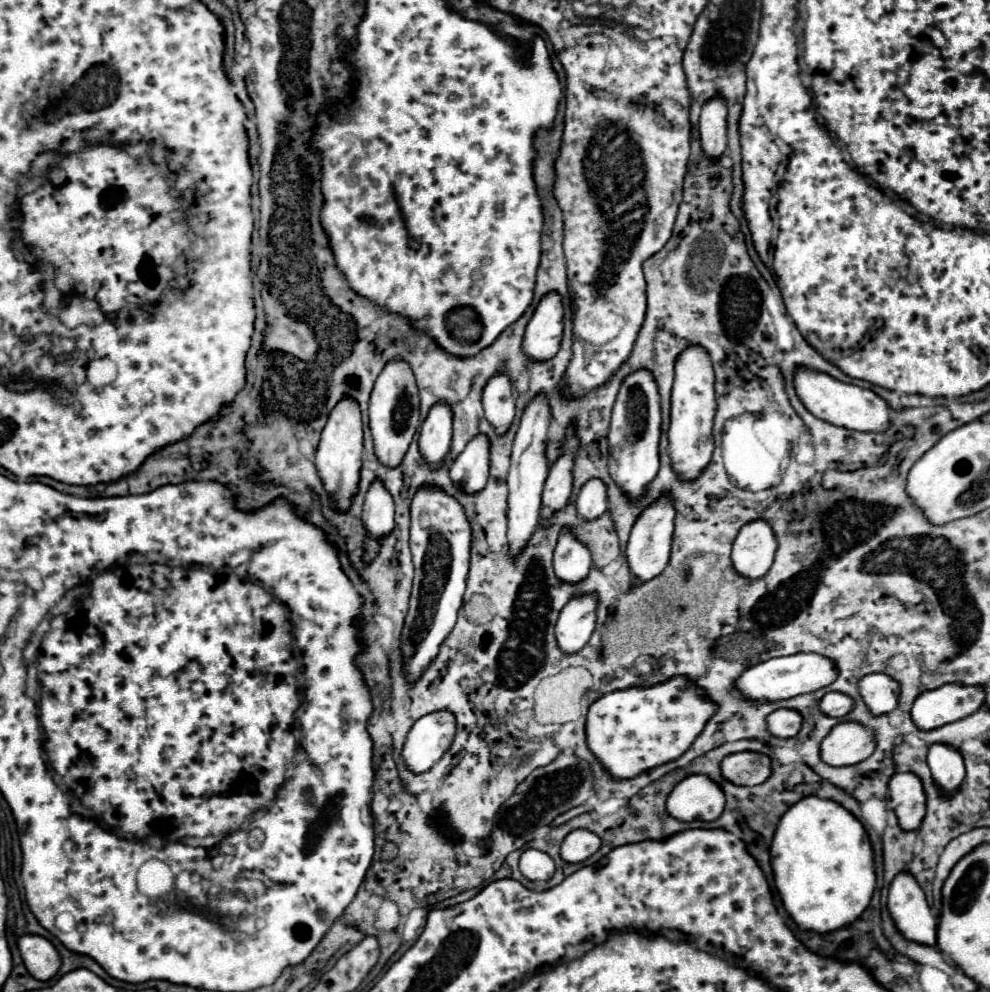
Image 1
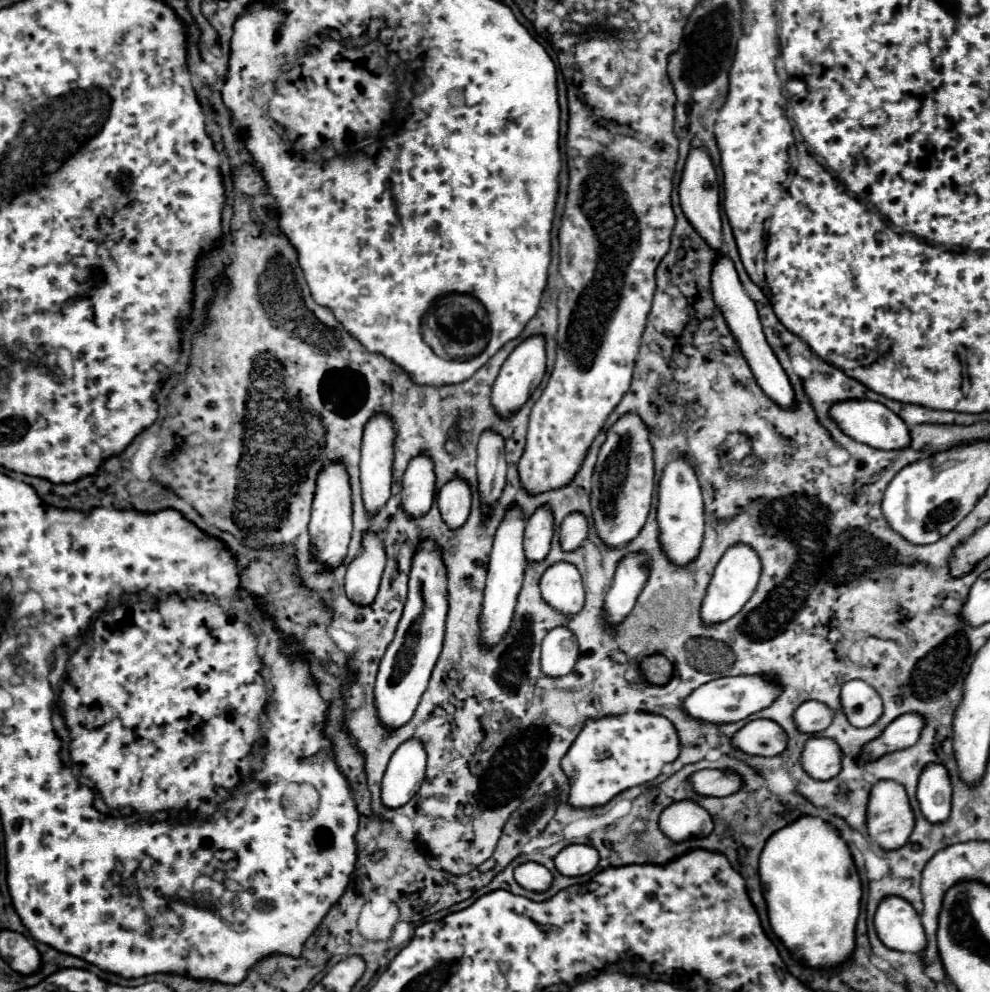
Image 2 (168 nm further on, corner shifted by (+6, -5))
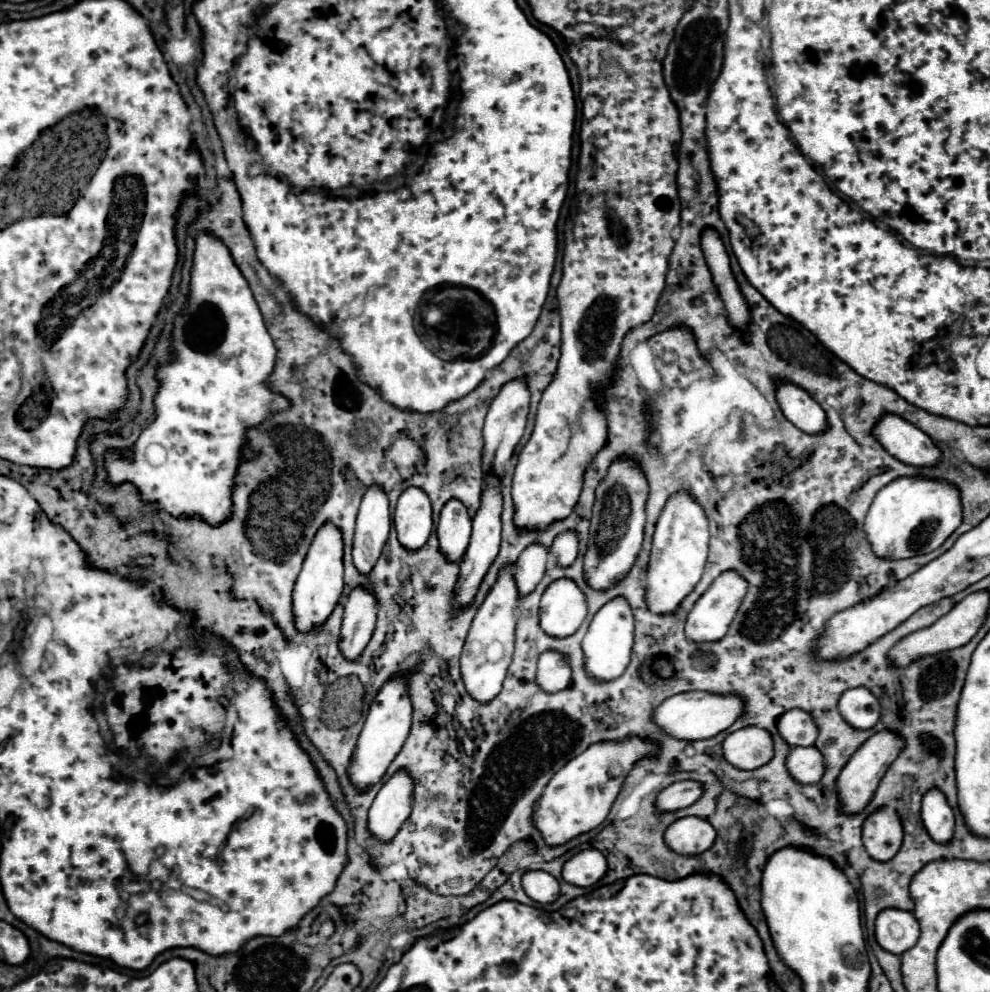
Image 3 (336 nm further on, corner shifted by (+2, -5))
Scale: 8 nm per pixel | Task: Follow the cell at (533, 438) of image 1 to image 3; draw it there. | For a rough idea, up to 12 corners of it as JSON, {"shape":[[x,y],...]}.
{"shape":[[501,570],[461,654],[469,696],[489,704],[513,656],[517,586]]}

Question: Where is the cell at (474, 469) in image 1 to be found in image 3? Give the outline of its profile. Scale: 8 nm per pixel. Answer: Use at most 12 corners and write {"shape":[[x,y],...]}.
{"shape":[[449,500],[437,524],[439,552],[459,562],[471,536],[471,518]]}

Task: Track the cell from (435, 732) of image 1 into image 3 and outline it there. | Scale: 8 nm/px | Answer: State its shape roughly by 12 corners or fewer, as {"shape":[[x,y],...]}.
{"shape":[[393,774],[369,808],[371,836],[391,842],[409,818],[413,780]]}

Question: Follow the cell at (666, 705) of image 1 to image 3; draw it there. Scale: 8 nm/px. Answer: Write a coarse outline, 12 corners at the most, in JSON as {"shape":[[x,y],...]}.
{"shape":[[641,742],[569,760],[533,806],[547,846],[597,828]]}

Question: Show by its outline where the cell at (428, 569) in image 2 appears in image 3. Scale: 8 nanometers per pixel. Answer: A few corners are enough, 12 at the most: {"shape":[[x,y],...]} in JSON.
{"shape":[[401,678],[369,708],[347,774],[367,792],[409,736]]}

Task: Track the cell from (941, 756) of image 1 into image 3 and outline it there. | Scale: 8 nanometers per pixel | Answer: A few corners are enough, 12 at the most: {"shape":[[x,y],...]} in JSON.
{"shape":[[925,794],[921,818],[937,844],[951,842],[955,818],[945,794]]}

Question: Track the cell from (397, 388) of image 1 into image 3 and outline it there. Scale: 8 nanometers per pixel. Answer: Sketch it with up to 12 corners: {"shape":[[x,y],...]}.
{"shape":[[369,486],[357,514],[353,564],[369,574],[391,528],[389,502]]}

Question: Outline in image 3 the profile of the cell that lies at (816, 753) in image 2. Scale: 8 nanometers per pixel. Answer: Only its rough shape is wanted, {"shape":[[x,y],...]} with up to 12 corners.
{"shape":[[815,746],[791,748],[785,768],[795,782],[817,784],[825,764]]}

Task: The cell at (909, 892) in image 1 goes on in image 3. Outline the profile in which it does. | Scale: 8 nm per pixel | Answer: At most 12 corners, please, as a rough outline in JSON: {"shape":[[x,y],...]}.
{"shape":[[883,910],[875,920],[877,944],[903,954],[921,930],[911,912]]}

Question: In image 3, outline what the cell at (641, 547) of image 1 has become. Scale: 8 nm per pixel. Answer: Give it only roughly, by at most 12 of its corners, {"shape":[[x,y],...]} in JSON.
{"shape":[[607,602],[581,642],[585,674],[619,678],[631,660],[633,614]]}

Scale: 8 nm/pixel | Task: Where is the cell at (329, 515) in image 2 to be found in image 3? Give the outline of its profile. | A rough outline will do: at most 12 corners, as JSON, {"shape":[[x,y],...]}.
{"shape":[[325,524],[293,588],[301,634],[331,616],[343,592],[341,532]]}

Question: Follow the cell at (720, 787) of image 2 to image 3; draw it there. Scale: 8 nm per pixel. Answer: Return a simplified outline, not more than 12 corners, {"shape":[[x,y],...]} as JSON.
{"shape":[[675,782],[657,794],[659,814],[691,806],[701,786]]}

